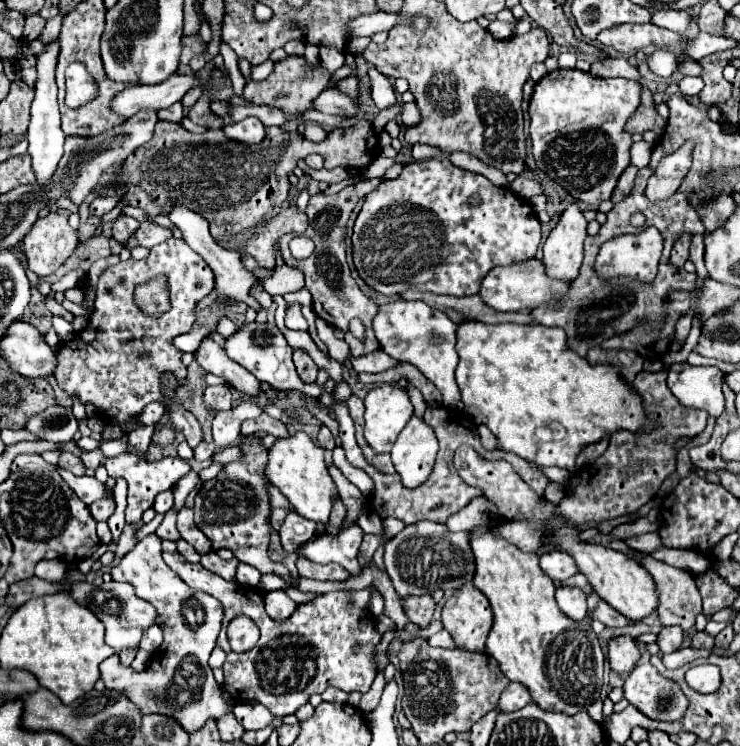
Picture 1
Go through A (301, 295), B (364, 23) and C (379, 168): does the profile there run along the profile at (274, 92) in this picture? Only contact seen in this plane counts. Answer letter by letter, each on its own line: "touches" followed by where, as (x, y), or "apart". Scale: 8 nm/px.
A: apart
B: apart
C: apart

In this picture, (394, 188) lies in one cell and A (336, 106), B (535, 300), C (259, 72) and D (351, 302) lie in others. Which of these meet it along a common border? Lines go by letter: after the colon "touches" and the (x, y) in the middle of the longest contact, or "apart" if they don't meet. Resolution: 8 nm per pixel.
A: apart
B: touches (502, 265)
C: apart
D: touches (375, 188)

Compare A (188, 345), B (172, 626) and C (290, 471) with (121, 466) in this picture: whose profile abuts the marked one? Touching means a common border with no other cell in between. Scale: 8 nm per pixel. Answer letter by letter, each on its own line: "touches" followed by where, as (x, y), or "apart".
A: apart
B: apart
C: apart

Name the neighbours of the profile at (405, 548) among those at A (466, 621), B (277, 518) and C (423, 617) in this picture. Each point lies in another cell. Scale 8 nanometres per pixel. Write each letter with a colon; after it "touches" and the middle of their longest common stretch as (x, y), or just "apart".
A: touches (461, 586)
B: apart
C: touches (416, 595)

